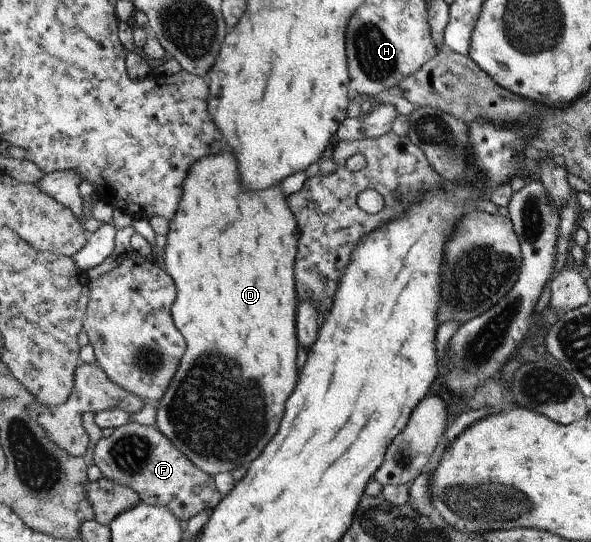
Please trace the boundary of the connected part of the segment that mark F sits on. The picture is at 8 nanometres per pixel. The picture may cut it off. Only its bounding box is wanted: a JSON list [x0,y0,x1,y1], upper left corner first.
[95,422,223,521]

